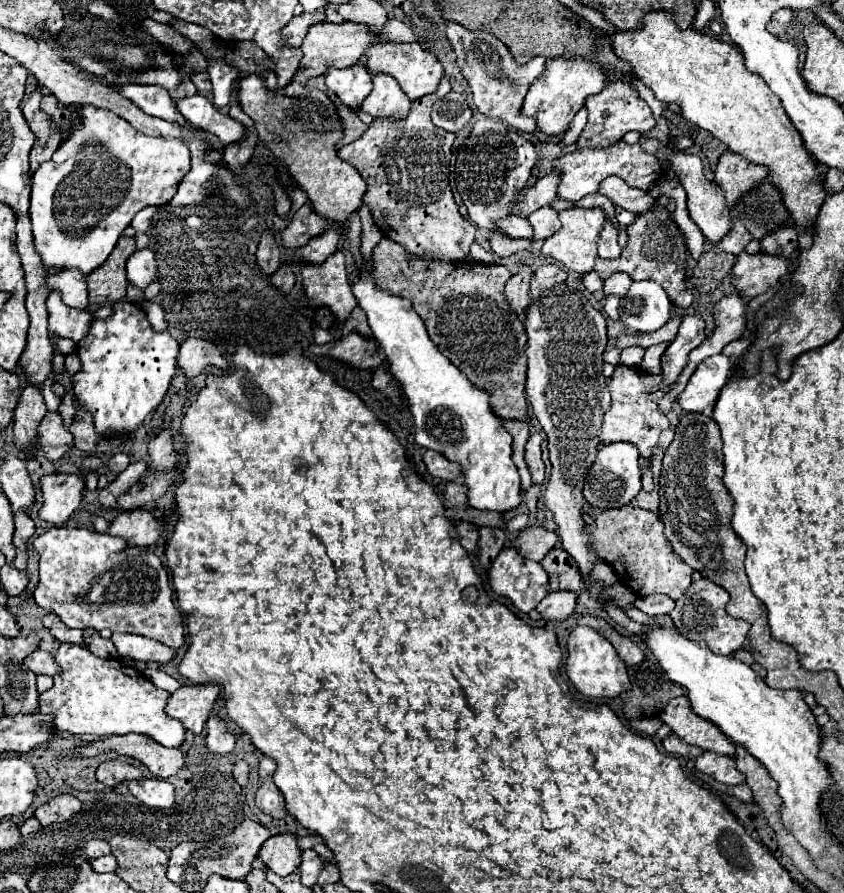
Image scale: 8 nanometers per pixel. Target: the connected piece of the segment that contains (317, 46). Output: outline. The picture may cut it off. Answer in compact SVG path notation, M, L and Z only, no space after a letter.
M318 23L318 31L314 27L310 27L301 45L303 52L302 71L298 70L292 77L292 81L298 80L300 83L306 83L310 78L316 75L322 75L324 71L328 71L328 67L350 67L354 65L364 49L368 45L374 43L374 31L370 31L364 25L356 25L356 23Z

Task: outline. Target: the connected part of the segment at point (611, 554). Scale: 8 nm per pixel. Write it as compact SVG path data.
M624 505L622 509L606 509L596 517L594 525L588 525L588 533L592 533L594 551L598 551L602 561L610 563L618 581L632 593L642 597L664 593L678 601L692 585L694 569L686 565L678 553L674 553L664 535L664 523L658 513L632 505Z

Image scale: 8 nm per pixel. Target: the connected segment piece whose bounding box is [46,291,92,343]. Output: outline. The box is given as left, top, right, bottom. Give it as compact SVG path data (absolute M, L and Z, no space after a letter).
M52 291L48 295L46 307L48 307L48 315L50 315L50 327L48 327L50 333L54 333L58 337L68 337L76 343L88 333L92 315L82 309L72 309L72 307L64 305L58 291Z

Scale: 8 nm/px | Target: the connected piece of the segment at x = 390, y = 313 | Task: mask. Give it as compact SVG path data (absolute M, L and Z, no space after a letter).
M358 279L352 291L368 315L376 341L386 353L390 373L400 381L408 399L416 427L416 443L426 449L442 451L448 459L462 465L472 507L500 513L516 509L522 497L520 475L512 461L512 435L492 411L490 393L476 387L438 351L408 299L388 295L378 289L372 279Z

